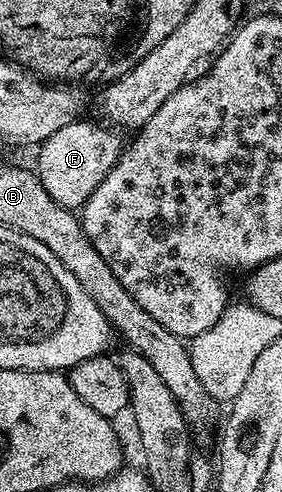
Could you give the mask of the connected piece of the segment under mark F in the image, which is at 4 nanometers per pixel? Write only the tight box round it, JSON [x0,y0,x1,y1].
[35,119,123,211]

